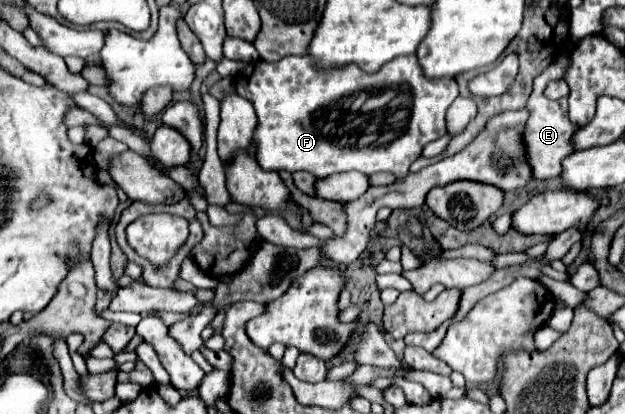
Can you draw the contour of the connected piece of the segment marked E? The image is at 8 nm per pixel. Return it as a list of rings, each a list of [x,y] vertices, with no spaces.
[[[560,56],[543,72],[535,78],[533,84],[533,92],[525,104],[527,112],[529,112],[529,120],[523,132],[523,144],[525,144],[525,158],[529,162],[529,166],[533,168],[533,178],[537,180],[547,180],[547,178],[555,178],[561,172],[561,160],[565,156],[569,156],[573,152],[571,148],[571,136],[577,130],[575,124],[571,124],[571,120],[567,118],[567,98],[561,100],[549,100],[543,90],[545,84],[549,80],[558,80],[562,78],[570,65],[569,56]]]

